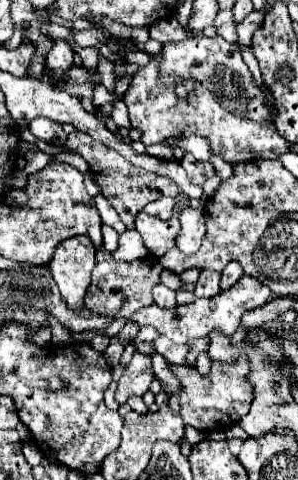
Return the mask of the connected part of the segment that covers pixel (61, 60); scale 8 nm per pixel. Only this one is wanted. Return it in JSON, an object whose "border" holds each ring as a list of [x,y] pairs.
{"border":[[[56,38],[54,46],[50,48],[50,52],[46,54],[46,68],[54,70],[54,74],[62,76],[70,66],[72,66],[72,48],[66,40]]]}

